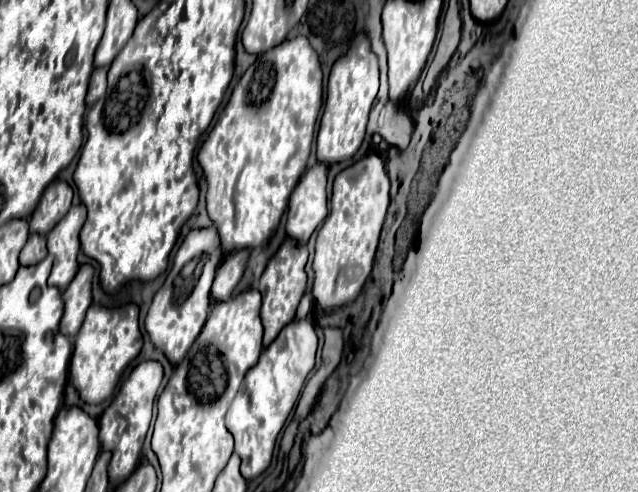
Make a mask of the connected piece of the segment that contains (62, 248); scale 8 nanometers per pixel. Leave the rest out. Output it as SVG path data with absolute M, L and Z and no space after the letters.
M83 204L73 206L67 216L47 234L47 248L55 260L49 276L49 286L59 288L61 292L71 284L79 270L79 232L85 224L85 218L87 208Z

